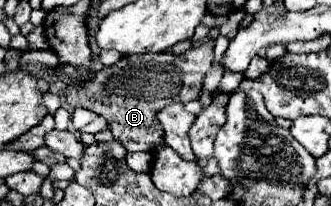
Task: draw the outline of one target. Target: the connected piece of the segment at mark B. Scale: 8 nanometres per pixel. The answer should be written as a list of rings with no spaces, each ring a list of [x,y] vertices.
[[[208,40],[184,54],[162,52],[160,56],[126,56],[118,64],[90,74],[84,82],[70,84],[66,102],[72,108],[86,108],[108,120],[114,138],[128,152],[148,152],[162,142],[156,112],[174,102],[198,98],[198,82],[214,62],[214,42]]]

